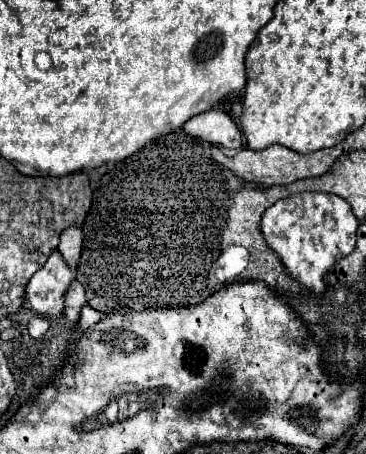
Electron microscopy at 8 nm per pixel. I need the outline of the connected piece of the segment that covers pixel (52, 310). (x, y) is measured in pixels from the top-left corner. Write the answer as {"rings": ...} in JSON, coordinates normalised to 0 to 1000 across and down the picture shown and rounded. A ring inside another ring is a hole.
{"rings":[[[161,553],[139,557],[128,579],[74,623],[68,659],[79,681],[117,698],[150,698],[172,689],[172,659],[205,606],[210,597],[183,588]]]}

